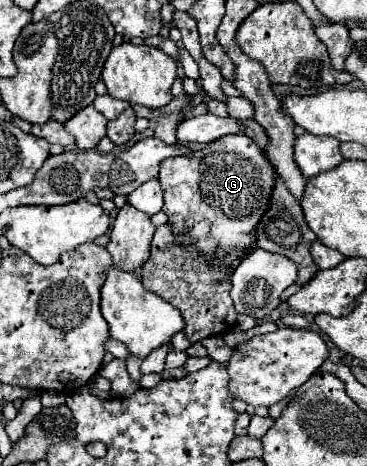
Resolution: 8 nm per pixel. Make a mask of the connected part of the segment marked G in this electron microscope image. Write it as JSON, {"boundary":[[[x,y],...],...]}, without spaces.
{"boundary":[[[231,134],[215,140],[203,152],[193,152],[189,156],[175,156],[161,162],[159,184],[163,190],[163,212],[167,214],[167,226],[171,226],[175,236],[183,236],[185,246],[195,246],[205,256],[217,254],[215,250],[225,250],[227,266],[235,268],[251,250],[255,250],[255,228],[263,214],[267,212],[271,192],[275,186],[275,168],[267,160],[265,152],[245,134]]]}

